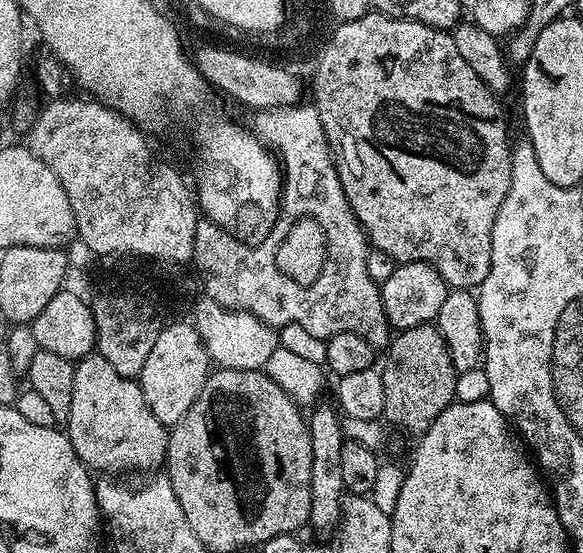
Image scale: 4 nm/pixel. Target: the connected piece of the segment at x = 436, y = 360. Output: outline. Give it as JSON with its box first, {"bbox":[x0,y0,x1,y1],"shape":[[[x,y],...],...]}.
{"bbox":[380,323,458,437],"shape":[[[434,323],[416,325],[407,331],[398,331],[385,348],[386,364],[380,370],[384,381],[385,422],[399,427],[413,437],[420,437],[444,413],[444,409],[455,402],[458,372],[452,365],[448,345]]]}

